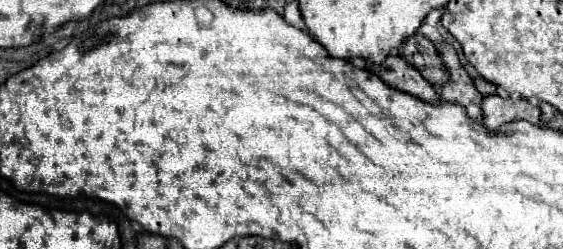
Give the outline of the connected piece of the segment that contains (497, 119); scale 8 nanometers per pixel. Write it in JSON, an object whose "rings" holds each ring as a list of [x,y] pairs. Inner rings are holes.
{"rings":[[[486,95],[482,99],[482,113],[484,113],[484,125],[490,131],[498,131],[504,123],[510,123],[518,117],[540,125],[540,109],[538,107],[530,107],[528,101],[514,103],[510,97],[502,99],[498,95]]]}

